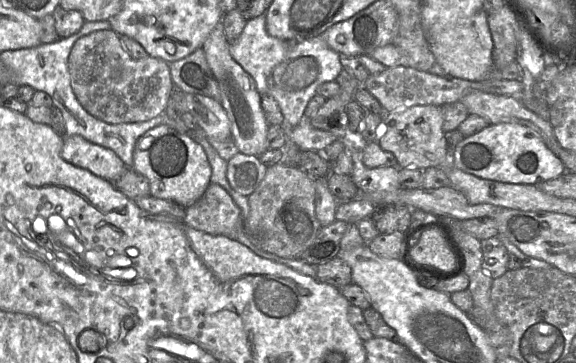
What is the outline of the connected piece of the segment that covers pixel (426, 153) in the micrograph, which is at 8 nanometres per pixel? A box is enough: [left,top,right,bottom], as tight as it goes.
[377,106,449,171]

